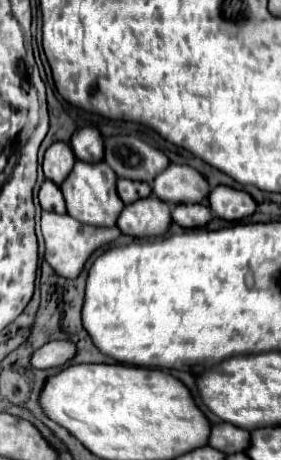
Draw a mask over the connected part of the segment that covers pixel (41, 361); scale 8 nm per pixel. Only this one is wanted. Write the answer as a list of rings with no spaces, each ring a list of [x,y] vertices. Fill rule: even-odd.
[[[53,340],[53,342],[47,342],[41,348],[37,348],[31,354],[29,364],[33,368],[55,368],[55,366],[61,366],[63,362],[71,360],[73,356],[75,356],[75,346],[71,342]]]

